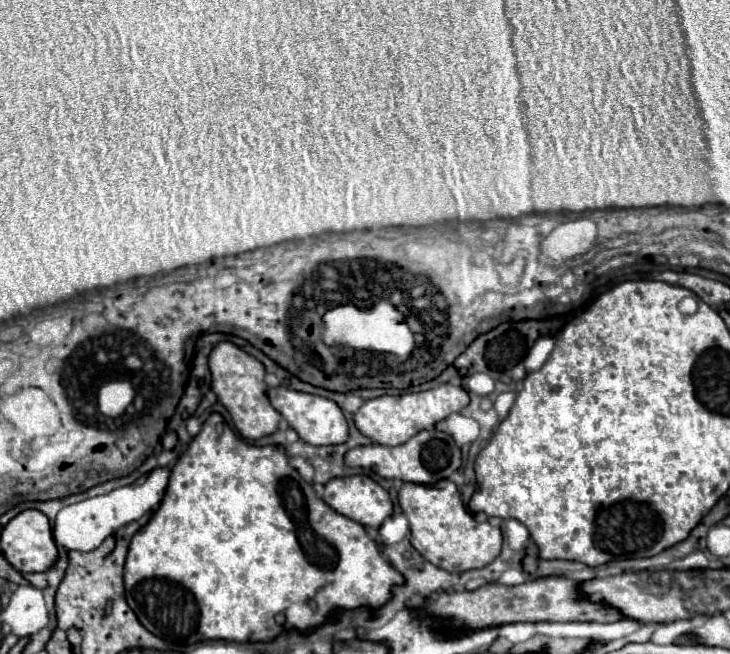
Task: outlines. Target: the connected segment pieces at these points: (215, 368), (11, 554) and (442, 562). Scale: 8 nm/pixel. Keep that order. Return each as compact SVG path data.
M223 341L213 347L213 351L209 355L209 369L213 375L213 383L211 383L213 393L219 397L223 407L229 411L237 431L245 439L261 439L261 437L267 437L277 431L281 415L269 403L267 385L263 381L265 369L255 357L247 355L237 345Z
M27 509L7 523L5 531L1 533L1 547L3 547L5 559L13 567L17 567L17 571L21 571L23 575L25 573L43 573L43 571L51 569L53 563L59 559L59 551L53 541L49 519L37 509Z
M443 479L437 485L405 483L399 491L399 505L411 527L411 545L435 567L451 573L483 569L501 553L501 529L489 523L477 523L463 507L459 489L451 479Z

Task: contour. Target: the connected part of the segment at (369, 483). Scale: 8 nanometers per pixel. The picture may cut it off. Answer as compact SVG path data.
M365 475L331 479L325 485L323 499L337 513L373 529L379 529L393 513L389 493Z

